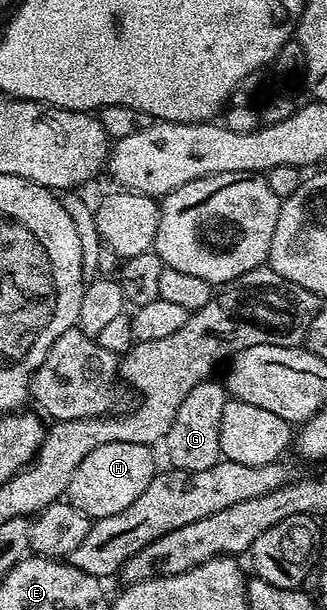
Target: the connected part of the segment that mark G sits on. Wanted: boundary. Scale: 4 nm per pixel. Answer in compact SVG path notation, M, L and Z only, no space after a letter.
M206 381L195 385L191 393L187 393L183 405L179 405L179 413L175 413L175 421L171 421L171 429L163 440L163 447L169 450L169 459L178 471L202 471L211 469L211 465L221 462L223 456L219 445L219 421L223 421L223 405L227 392L220 382Z

